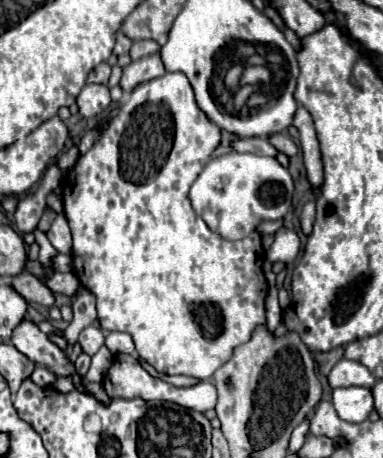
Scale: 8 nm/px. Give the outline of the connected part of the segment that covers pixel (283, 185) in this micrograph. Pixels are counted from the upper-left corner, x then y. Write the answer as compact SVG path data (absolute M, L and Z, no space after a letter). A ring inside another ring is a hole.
M230 152L208 162L190 188L190 202L212 232L224 240L242 240L260 222L284 218L292 204L292 192L292 176L276 158Z

